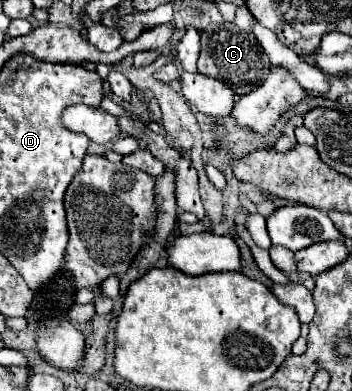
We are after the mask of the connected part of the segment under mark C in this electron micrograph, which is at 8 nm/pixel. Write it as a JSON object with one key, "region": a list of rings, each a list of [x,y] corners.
{"region":[[[212,22],[202,30],[198,72],[226,82],[234,94],[244,96],[264,82],[264,78],[270,72],[270,60],[254,34],[242,32],[232,22]]]}

